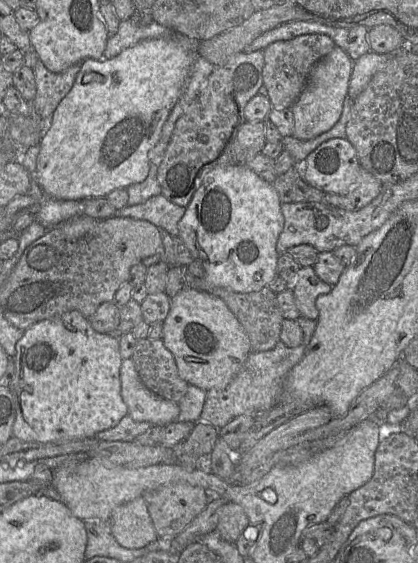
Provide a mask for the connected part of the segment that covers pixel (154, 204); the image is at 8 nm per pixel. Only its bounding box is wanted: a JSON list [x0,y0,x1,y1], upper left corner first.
[116,194,186,239]

